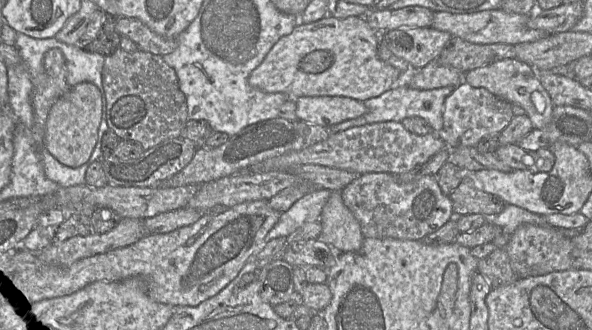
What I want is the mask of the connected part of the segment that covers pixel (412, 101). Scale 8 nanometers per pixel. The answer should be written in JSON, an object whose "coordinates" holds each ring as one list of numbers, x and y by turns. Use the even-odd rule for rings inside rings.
{"coordinates":[[394,86,378,97,363,101,367,111,362,116,345,120,339,124,330,126,333,134,345,131,354,126,361,126,378,122,401,122,407,117,421,117,425,119,432,129,439,133,443,129,443,109,444,102,448,95,452,93,455,87,448,86,436,89,420,90,410,86]]}

